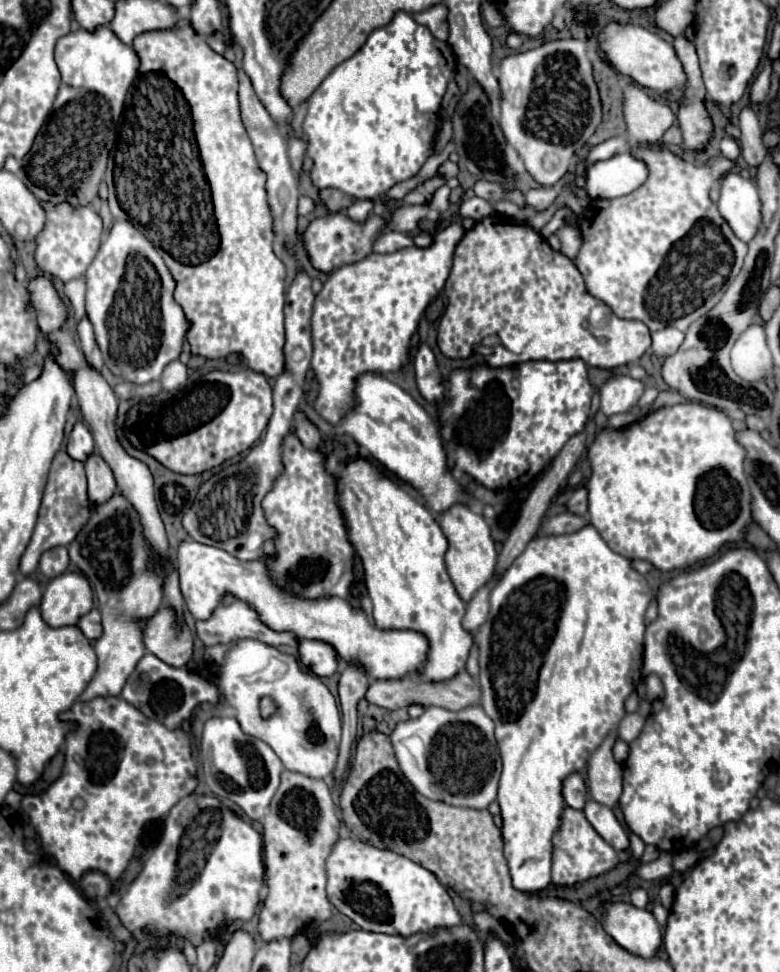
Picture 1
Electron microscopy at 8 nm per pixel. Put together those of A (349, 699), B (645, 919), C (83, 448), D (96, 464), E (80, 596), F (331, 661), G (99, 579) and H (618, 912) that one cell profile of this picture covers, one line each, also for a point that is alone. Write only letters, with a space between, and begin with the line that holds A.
A
B H
C
D
E
F
G

